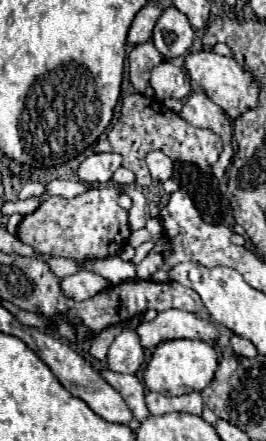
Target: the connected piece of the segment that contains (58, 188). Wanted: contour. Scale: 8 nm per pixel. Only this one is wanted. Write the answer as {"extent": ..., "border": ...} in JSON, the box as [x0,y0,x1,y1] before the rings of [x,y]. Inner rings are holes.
{"extent":[41,180,91,200],"border":[[[53,180],[47,184],[47,194],[41,196],[41,200],[47,200],[49,196],[63,196],[63,198],[73,198],[83,192],[87,192],[91,186],[85,182],[67,182],[67,180]]]}

